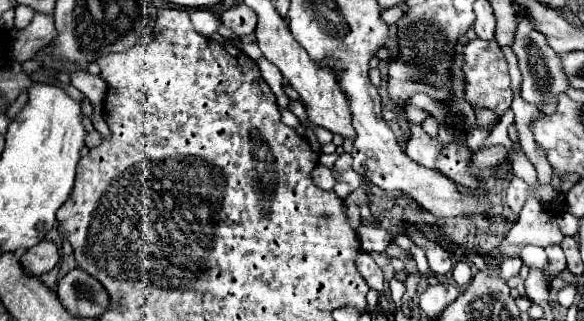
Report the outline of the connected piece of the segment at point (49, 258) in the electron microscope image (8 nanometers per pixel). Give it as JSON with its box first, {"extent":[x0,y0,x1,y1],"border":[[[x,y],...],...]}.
{"extent":[21,240,59,276],"border":[[[41,240],[41,244],[29,248],[23,256],[21,256],[21,266],[27,272],[27,276],[41,276],[45,272],[49,272],[51,268],[57,266],[59,262],[59,250],[51,240]]]}

